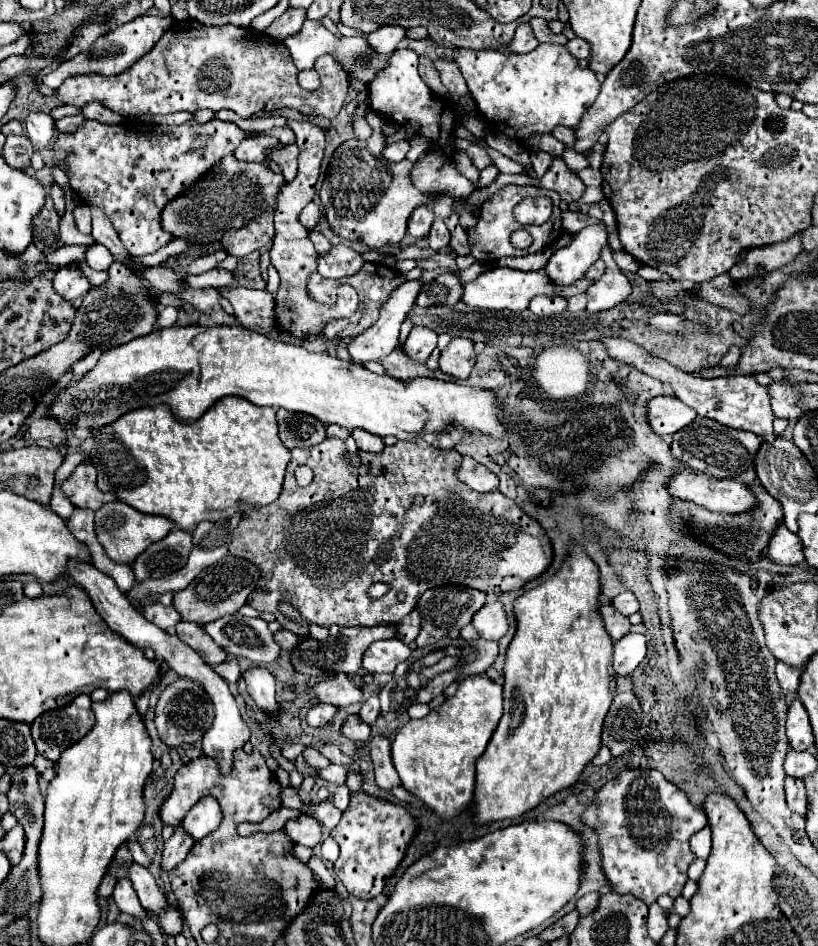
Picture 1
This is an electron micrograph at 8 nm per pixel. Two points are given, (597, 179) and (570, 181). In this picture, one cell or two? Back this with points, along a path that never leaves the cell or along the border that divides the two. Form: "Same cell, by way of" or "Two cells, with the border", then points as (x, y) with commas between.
Two cells, with the border (578, 172), (578, 175), (584, 182), (585, 186), (587, 187)

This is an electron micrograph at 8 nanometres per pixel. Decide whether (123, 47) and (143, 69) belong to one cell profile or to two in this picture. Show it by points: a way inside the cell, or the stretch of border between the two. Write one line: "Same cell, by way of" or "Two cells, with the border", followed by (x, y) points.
Two cells, with the border (93, 73), (115, 76), (125, 72), (128, 68), (131, 68), (131, 65), (135, 64), (135, 61), (138, 61), (142, 56), (150, 52), (164, 33)

